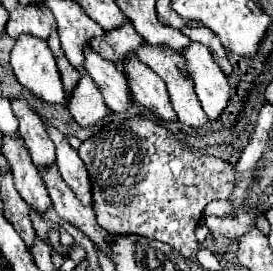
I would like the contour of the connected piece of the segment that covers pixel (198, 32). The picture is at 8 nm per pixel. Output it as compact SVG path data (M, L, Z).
M198 26L198 28L182 28L182 34L186 34L192 42L204 44L204 46L212 52L212 56L214 56L214 60L218 62L218 66L222 68L222 72L224 72L226 76L232 74L232 64L230 64L230 60L228 60L228 54L226 54L222 42L218 40L218 36L216 36L210 28L206 28L206 26Z

